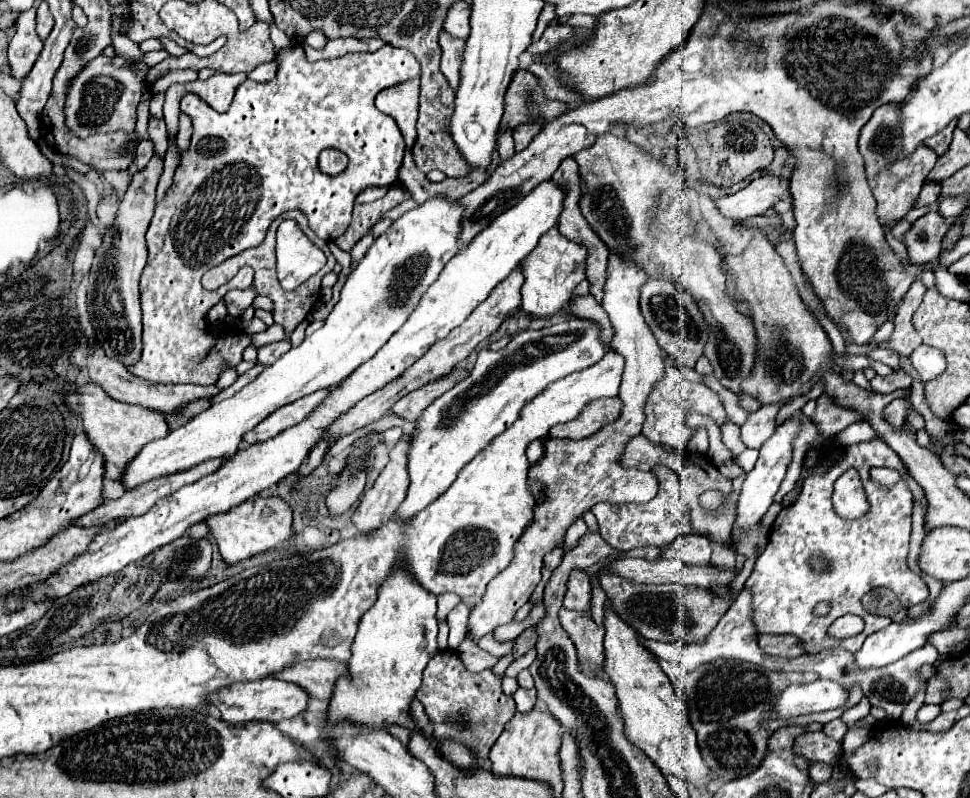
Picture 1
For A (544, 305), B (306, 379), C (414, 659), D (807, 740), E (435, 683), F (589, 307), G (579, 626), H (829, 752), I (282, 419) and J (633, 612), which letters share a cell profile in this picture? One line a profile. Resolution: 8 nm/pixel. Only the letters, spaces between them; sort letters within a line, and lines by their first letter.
A
B
C
D H
E
F
G
I
J

